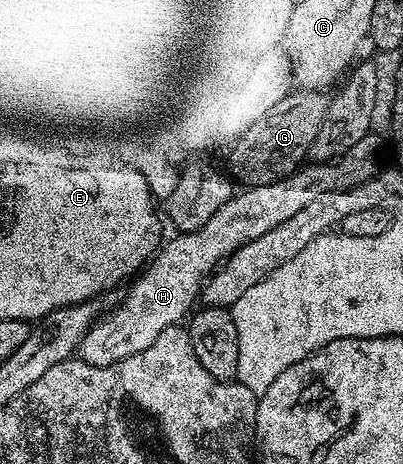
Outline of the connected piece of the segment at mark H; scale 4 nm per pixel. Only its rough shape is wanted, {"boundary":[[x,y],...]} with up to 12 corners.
{"boundary":[[369,132],[337,161],[239,189],[175,233],[78,346],[82,361],[144,352],[191,313],[207,275],[326,192],[378,173]]}

